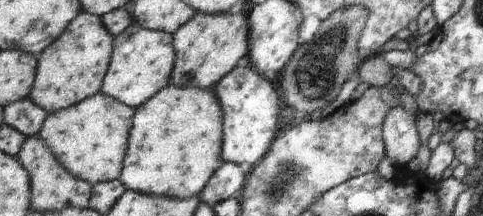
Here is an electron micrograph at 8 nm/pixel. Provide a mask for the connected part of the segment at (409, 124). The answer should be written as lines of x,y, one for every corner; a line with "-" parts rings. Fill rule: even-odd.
402,104
389,113
384,125
384,140
387,157
393,166
411,168
421,146
418,135
418,118

